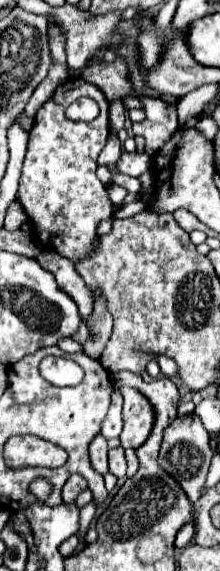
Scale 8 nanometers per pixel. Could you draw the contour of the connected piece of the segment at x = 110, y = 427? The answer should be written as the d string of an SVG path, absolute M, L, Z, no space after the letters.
M116 388L112 392L112 404L110 404L110 410L102 422L102 430L100 430L104 438L120 436L120 432L122 432L122 414L120 412L122 412L122 394Z

